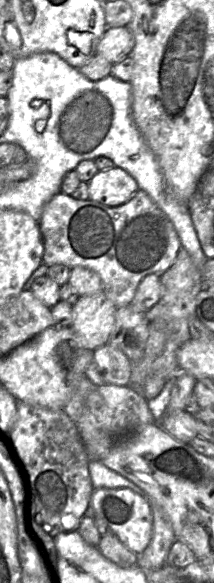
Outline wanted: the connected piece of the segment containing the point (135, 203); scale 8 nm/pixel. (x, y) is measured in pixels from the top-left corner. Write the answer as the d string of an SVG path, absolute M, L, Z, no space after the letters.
M138 190L126 203L110 207L91 199L78 200L60 192L44 206L39 221L44 243L43 263L48 267L62 264L95 271L102 279L103 292L117 308L129 306L141 280L149 274L162 275L173 264L182 248L174 224L167 214L143 190Z

